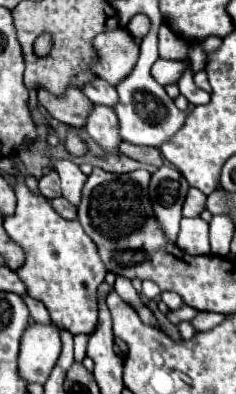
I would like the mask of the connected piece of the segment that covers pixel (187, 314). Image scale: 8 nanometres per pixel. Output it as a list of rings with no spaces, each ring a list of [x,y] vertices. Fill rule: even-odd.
[[[183,305],[181,308],[172,310],[168,314],[166,314],[166,317],[175,325],[178,325],[180,322],[184,320],[192,320],[198,311],[194,308],[191,308],[187,305]]]

